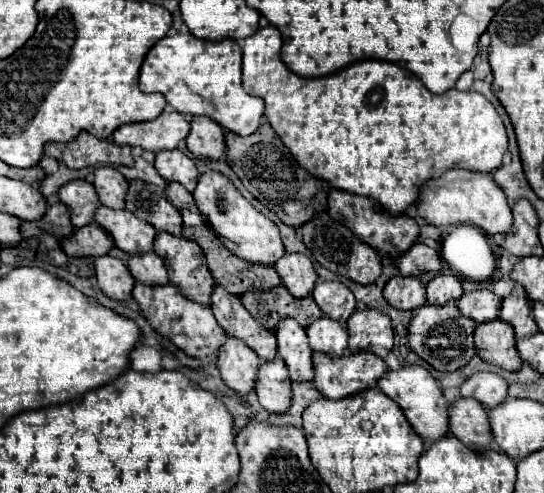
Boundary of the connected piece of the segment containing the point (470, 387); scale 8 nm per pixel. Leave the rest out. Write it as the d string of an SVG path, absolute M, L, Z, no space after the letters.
M474 373L460 387L460 397L472 397L488 409L500 405L506 399L506 393L506 381L494 373Z

